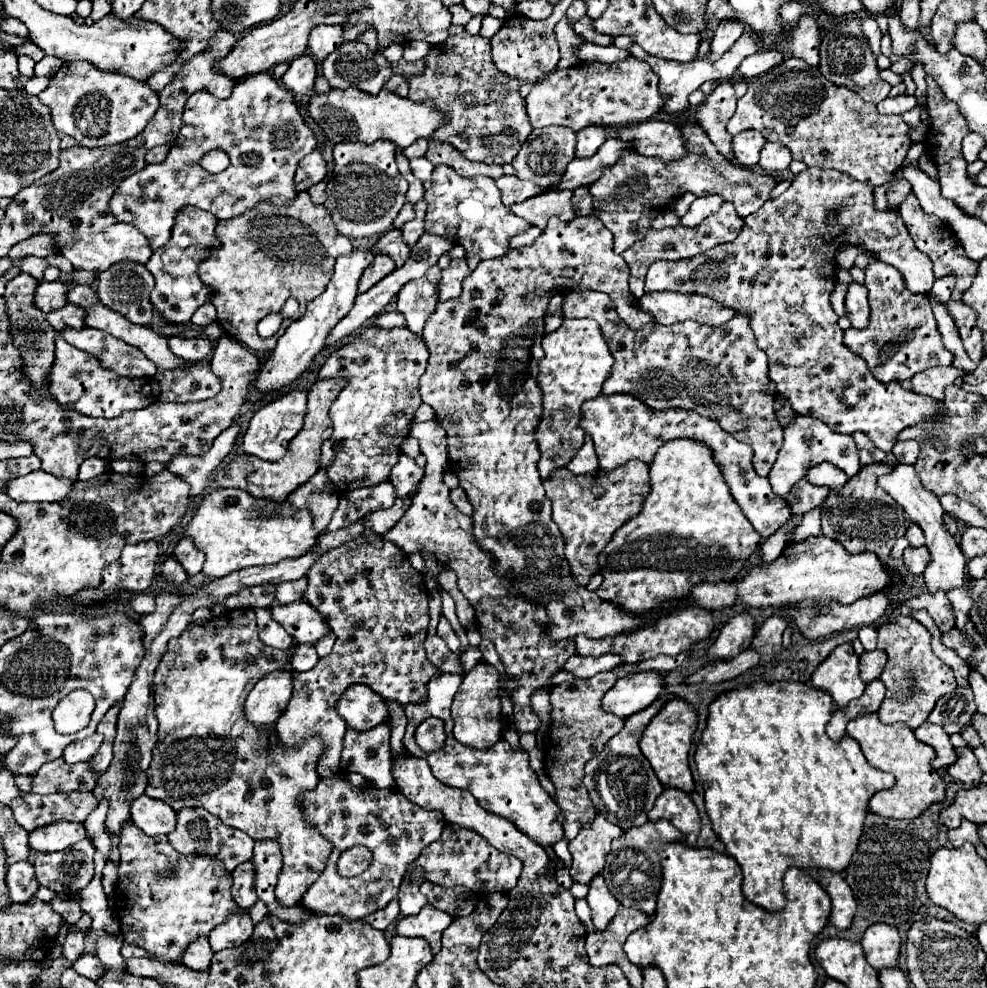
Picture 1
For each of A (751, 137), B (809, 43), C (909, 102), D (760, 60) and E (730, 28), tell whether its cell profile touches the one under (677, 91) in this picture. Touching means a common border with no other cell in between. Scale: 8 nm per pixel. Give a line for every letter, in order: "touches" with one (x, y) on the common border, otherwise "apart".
A: apart
B: apart
C: apart
D: touches (744, 59)
E: touches (726, 51)

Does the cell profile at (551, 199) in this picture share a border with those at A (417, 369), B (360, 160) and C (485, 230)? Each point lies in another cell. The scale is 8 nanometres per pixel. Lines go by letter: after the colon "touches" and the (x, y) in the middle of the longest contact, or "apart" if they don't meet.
A: apart
B: apart
C: touches (519, 216)

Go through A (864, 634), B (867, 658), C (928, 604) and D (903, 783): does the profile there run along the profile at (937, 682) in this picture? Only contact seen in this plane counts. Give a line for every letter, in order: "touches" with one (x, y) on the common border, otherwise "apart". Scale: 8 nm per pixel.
A: touches (876, 638)
B: touches (886, 659)
C: touches (899, 615)
D: touches (894, 723)

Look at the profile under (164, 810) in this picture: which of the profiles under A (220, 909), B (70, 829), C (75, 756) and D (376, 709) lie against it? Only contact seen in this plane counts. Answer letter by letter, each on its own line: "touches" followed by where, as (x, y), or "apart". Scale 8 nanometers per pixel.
A: touches (145, 832)
B: apart
C: apart
D: apart

